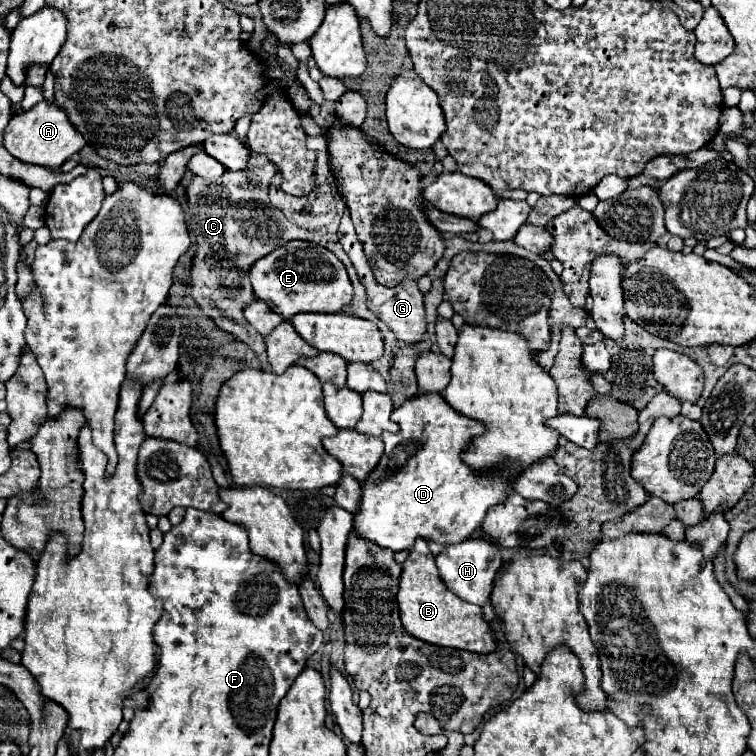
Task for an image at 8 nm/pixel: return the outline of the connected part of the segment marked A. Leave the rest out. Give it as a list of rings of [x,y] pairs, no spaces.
[[[40,101],[32,109],[12,115],[8,127],[4,129],[4,147],[16,159],[42,167],[60,167],[66,159],[76,155],[84,145],[86,139],[70,123],[66,111],[58,107],[56,101]]]

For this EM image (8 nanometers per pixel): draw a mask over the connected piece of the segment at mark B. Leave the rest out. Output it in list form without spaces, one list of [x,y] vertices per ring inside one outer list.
[[[416,539],[408,559],[402,563],[400,591],[396,599],[402,625],[410,631],[410,635],[416,635],[418,639],[424,639],[432,645],[466,649],[474,653],[492,653],[496,649],[494,633],[490,629],[490,623],[484,621],[482,609],[478,605],[462,601],[454,591],[446,587],[446,583],[438,575],[434,555],[430,553],[426,539]]]

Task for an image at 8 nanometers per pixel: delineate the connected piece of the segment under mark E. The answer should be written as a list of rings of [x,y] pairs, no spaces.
[[[290,241],[264,259],[258,259],[252,265],[250,281],[256,297],[262,299],[272,311],[284,315],[284,319],[292,319],[296,313],[306,311],[340,313],[352,303],[354,293],[342,261],[332,251],[308,241]]]

